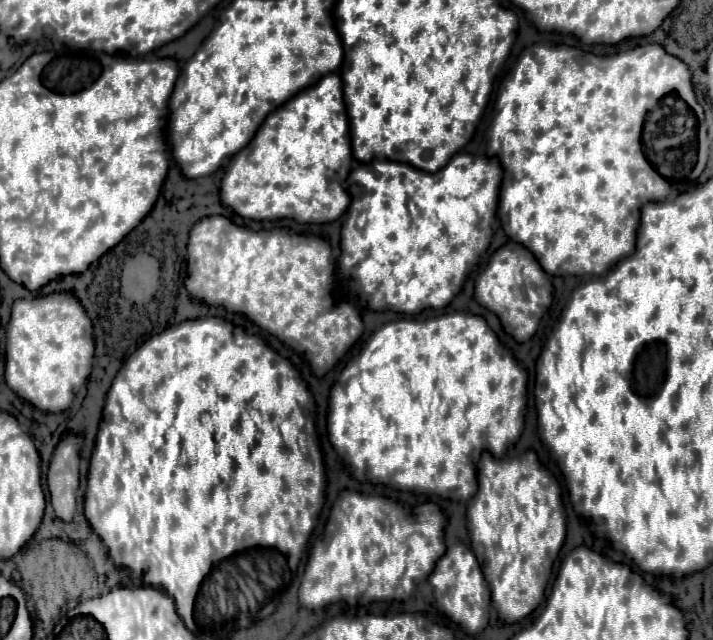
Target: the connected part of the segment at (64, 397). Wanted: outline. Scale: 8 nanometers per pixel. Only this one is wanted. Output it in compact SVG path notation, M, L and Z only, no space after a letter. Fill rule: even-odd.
M51 293L45 297L17 299L7 325L7 385L37 409L65 411L75 393L87 381L93 365L93 323L75 293Z

